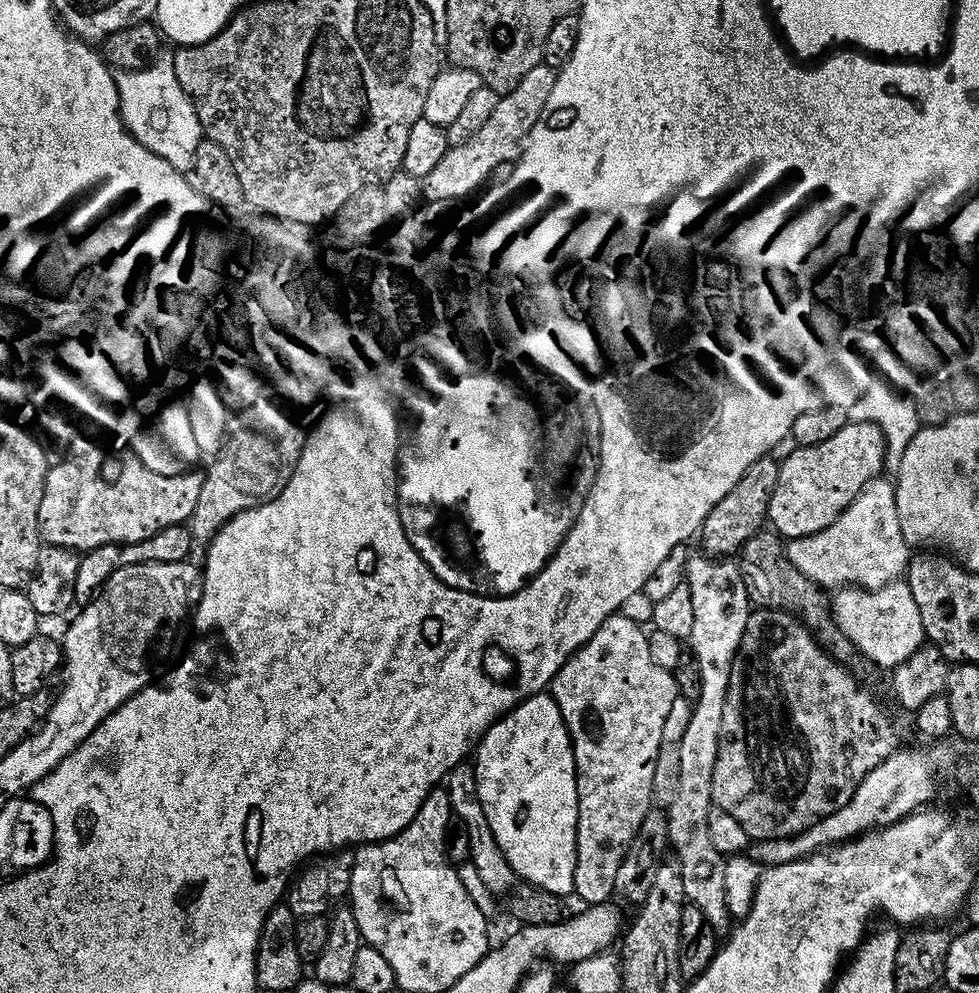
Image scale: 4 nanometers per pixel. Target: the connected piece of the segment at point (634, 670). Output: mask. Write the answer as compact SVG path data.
M619 614L606 618L606 622L602 622L602 626L598 626L598 630L594 630L592 637L561 666L550 685L550 694L554 698L554 702L558 702L558 710L568 727L568 737L572 740L572 753L574 754L574 762L576 763L578 822L576 823L574 892L577 897L580 895L584 899L583 903L585 905L603 904L615 893L614 878L618 874L618 866L622 866L624 852L630 846L634 834L638 834L638 826L642 826L642 818L646 818L646 814L654 804L652 783L654 782L655 762L658 758L660 743L662 742L662 732L666 716L670 714L670 706L674 706L674 698L678 693L675 678L673 678L671 671L654 662L654 659L650 656L648 635L649 633L641 625L630 622L630 618Z

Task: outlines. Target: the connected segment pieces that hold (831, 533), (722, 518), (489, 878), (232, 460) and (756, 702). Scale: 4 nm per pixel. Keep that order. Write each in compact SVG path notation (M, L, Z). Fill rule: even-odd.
M877 478L866 482L858 498L854 498L854 502L850 502L850 506L846 506L846 510L842 510L842 514L838 514L834 522L830 522L830 526L809 536L787 541L790 562L794 562L794 566L798 566L802 574L806 574L806 578L810 578L825 590L839 590L845 586L880 588L883 584L891 584L893 580L901 579L907 573L910 545L902 534L902 526L898 522L896 485L891 479L884 479Z
M769 455L752 463L746 474L735 484L721 502L716 503L710 513L703 520L703 526L698 533L698 541L702 544L701 551L713 558L728 558L739 553L741 546L761 531L765 525L770 498L773 496L774 486L777 485L779 463Z
M468 762L454 766L444 777L442 787L448 792L453 817L460 820L462 826L466 826L466 835L470 838L468 860L478 870L478 875L482 878L486 890L492 892L496 898L500 898L503 892L505 894L511 893L518 877L510 866L510 862L506 862L506 854L502 854L502 850L494 838L494 830L490 830L490 822L486 822L486 814L482 810L482 798L478 798L475 767Z
M265 402L240 410L228 421L224 445L215 453L216 461L206 468L202 494L190 521L192 539L197 545L208 541L231 516L262 506L275 498L290 482L298 458L308 440L310 420L296 404Z
M756 608L749 611L746 630L742 634L742 642L738 646L735 658L732 659L730 682L726 690L726 702L722 706L722 726L720 727L720 741L718 742L718 758L714 762L714 778L712 779L712 803L719 811L730 814L742 830L746 830L749 841L777 840L783 836L796 836L810 826L814 826L824 816L834 814L850 798L854 798L854 790L890 754L898 751L896 744L896 728L890 717L884 713L884 708L859 684L857 677L849 669L837 662L833 656L821 648L815 636L808 628L801 624L796 617L788 612L779 612L773 608Z

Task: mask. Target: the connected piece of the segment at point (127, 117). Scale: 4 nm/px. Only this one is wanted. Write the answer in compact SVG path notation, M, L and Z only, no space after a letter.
M171 59L159 60L149 63L147 68L124 70L116 76L120 116L130 135L142 142L142 146L166 158L166 162L170 162L178 171L187 173L192 166L194 150L198 150L202 139L198 114L192 99L184 93L174 74Z

